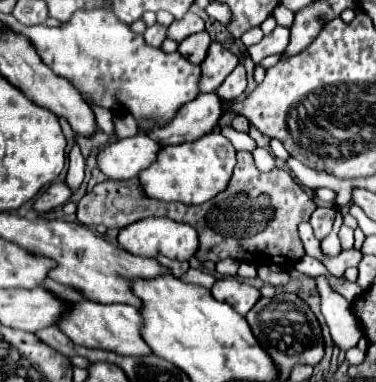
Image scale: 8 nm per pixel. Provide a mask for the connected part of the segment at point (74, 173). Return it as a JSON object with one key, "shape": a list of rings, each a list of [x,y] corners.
{"shape":[[[74,146],[72,150],[70,150],[70,164],[68,164],[68,176],[66,176],[66,186],[72,190],[72,192],[76,192],[78,188],[80,188],[80,184],[82,184],[82,180],[84,180],[84,158],[82,158],[82,154],[80,154],[80,148],[78,146]]]}

